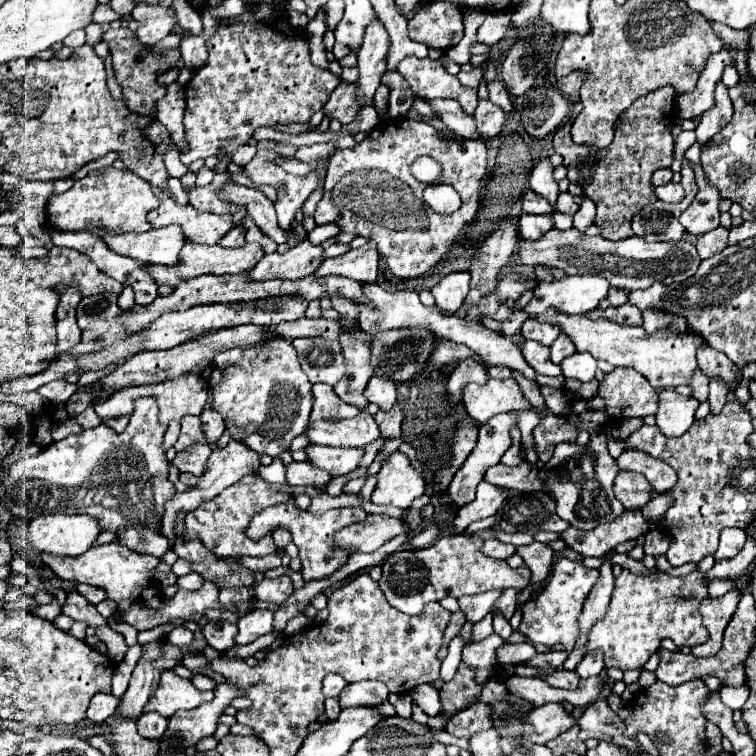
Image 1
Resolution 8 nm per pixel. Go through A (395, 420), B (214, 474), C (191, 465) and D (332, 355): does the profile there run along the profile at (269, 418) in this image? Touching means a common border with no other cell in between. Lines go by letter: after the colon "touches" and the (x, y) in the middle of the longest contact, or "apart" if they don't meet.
A: apart
B: touches (245, 444)
C: apart
D: touches (299, 362)

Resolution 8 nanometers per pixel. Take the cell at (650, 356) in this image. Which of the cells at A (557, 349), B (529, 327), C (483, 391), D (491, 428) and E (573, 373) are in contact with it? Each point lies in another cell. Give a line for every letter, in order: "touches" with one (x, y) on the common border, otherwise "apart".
A: touches (570, 340)
B: touches (548, 322)
C: apart
D: apart
E: touches (588, 352)

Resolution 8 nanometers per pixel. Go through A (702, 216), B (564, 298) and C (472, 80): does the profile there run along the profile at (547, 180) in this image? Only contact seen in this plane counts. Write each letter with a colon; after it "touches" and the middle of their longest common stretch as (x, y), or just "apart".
A: apart
B: apart
C: apart

